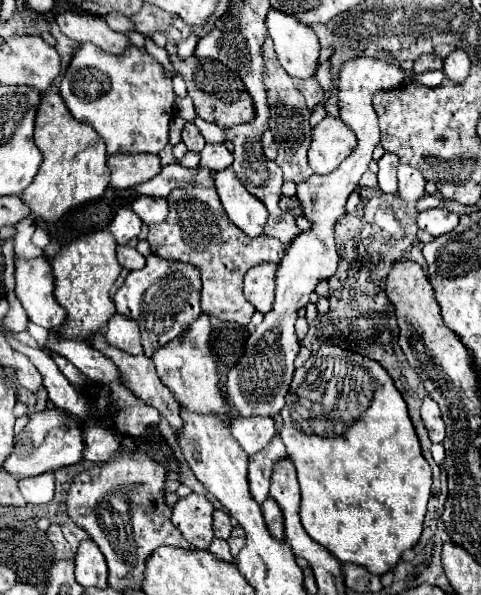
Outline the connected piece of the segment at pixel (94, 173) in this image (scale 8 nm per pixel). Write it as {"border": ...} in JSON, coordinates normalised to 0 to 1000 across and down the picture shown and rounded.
{"border":[[[112,145],[91,155],[91,168],[83,171],[75,192],[71,239],[87,255],[91,269],[79,292],[42,333],[50,336],[50,343],[58,343],[62,356],[75,366],[112,376],[170,339],[200,336],[216,326],[229,309],[216,239],[187,212],[150,202],[150,192],[141,188],[137,175],[129,171],[129,161],[121,158],[121,148]]]}

